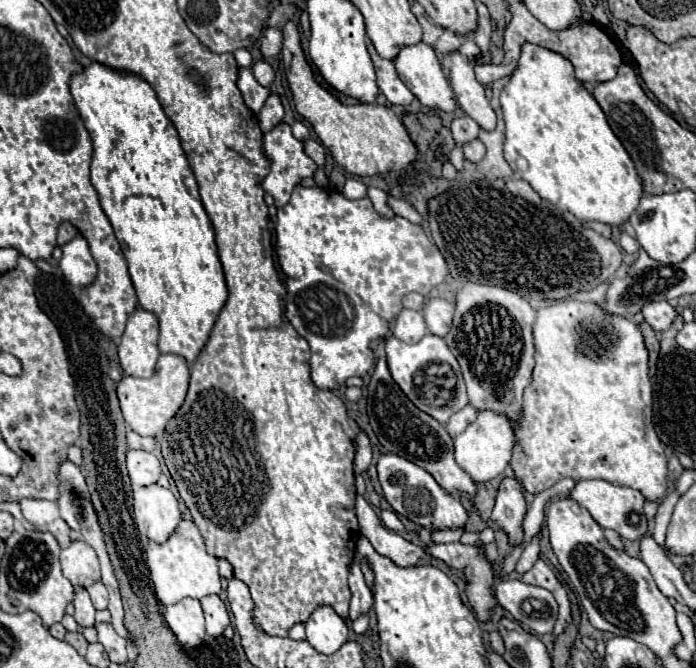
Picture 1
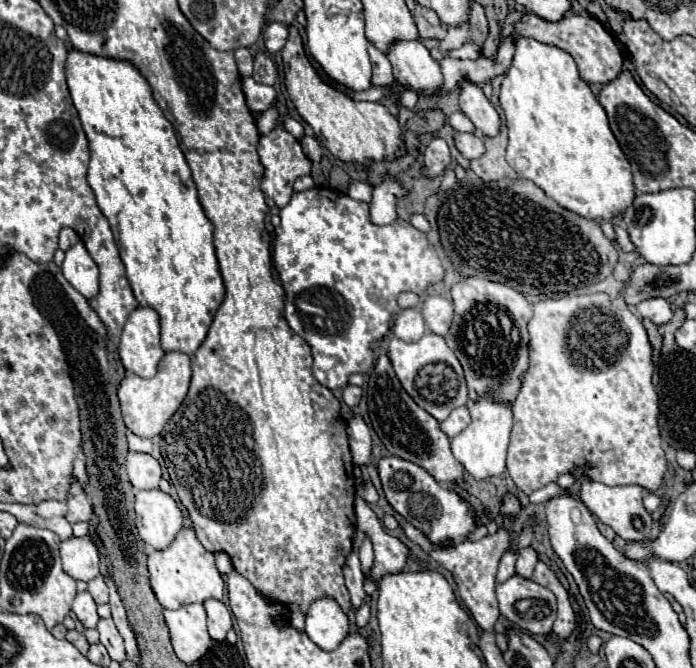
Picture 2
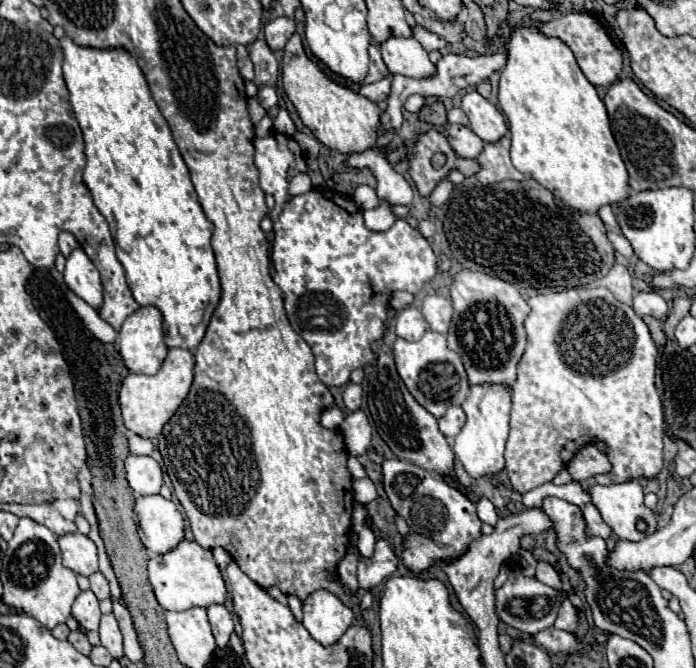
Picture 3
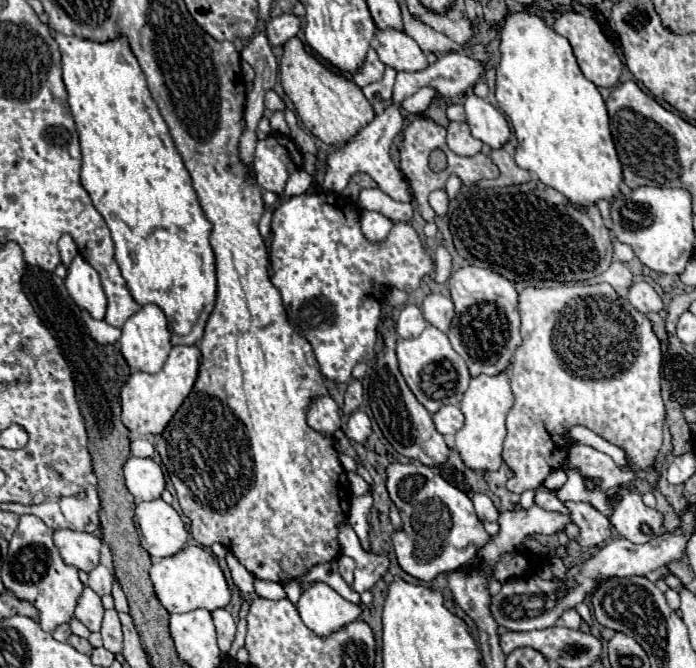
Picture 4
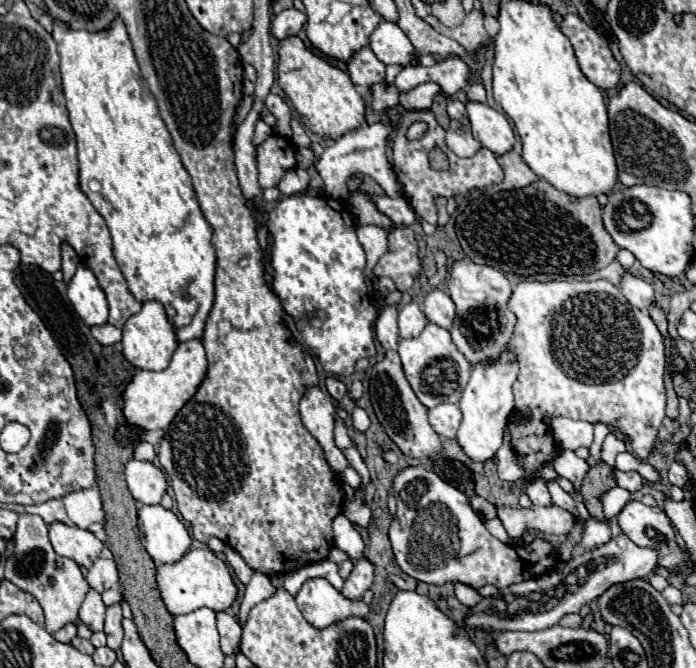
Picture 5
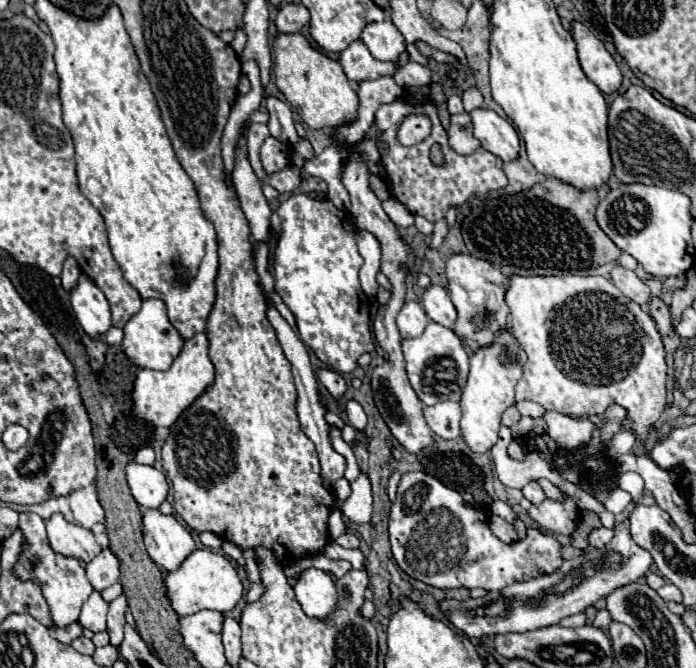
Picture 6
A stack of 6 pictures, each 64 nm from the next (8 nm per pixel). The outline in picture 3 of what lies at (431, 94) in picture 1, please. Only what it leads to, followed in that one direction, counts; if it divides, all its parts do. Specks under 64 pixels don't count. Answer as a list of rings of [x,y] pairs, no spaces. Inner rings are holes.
[[[388,38],[380,44],[380,52],[384,56],[390,74],[402,74],[408,78],[430,78],[436,72],[436,66],[430,62],[428,52],[414,38]]]

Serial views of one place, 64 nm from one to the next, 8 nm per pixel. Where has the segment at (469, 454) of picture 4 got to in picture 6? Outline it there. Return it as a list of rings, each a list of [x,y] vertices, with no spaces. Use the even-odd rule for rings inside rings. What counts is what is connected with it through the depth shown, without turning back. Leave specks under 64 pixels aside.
[[[510,330],[498,334],[492,346],[480,348],[474,356],[470,356],[470,374],[460,400],[460,408],[462,408],[460,432],[472,452],[484,454],[496,444],[502,414],[506,412],[506,408],[514,404],[514,386],[522,376],[524,362],[526,362],[526,352],[516,342]]]

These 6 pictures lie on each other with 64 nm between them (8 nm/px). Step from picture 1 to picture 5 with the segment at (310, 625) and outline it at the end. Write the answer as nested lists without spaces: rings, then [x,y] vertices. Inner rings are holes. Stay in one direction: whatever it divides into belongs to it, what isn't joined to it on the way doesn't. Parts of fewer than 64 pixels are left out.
[[[314,578],[308,580],[298,596],[296,604],[314,628],[328,628],[334,622],[346,620],[350,616],[366,616],[370,612],[368,604],[362,600],[348,600],[344,598],[328,580]]]

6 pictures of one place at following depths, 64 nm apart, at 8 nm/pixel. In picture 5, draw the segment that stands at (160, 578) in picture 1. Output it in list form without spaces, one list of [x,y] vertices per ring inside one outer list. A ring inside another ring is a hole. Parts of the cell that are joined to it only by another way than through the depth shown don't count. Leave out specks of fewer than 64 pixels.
[[[211,538],[208,548],[190,548],[178,562],[174,564],[160,564],[156,568],[156,584],[160,590],[160,596],[168,608],[170,614],[188,614],[198,608],[210,608],[214,612],[226,610],[232,606],[236,598],[236,586],[230,576],[230,568],[224,560],[220,560],[215,553],[223,552],[225,544],[218,538]]]

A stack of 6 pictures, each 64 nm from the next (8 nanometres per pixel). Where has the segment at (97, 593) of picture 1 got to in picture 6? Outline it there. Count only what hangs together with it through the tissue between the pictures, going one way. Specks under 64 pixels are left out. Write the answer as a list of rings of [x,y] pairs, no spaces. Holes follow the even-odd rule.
[[[104,548],[104,550],[86,566],[86,576],[88,576],[90,584],[92,584],[92,588],[98,590],[98,592],[102,592],[104,588],[116,584],[116,582],[118,582],[118,574],[120,574],[118,566],[120,566],[120,562],[118,562],[118,558],[112,554],[112,550],[110,550],[110,548]]]

